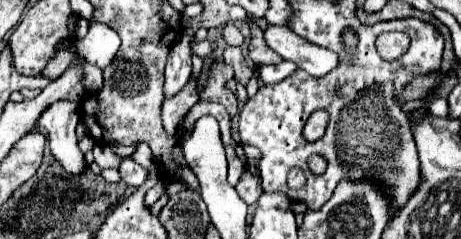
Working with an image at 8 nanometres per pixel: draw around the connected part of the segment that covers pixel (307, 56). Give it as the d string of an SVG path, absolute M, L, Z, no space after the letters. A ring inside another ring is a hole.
M270 26L264 38L274 52L278 52L284 60L294 62L296 66L306 68L310 76L320 78L338 66L338 54L300 38L286 26Z

